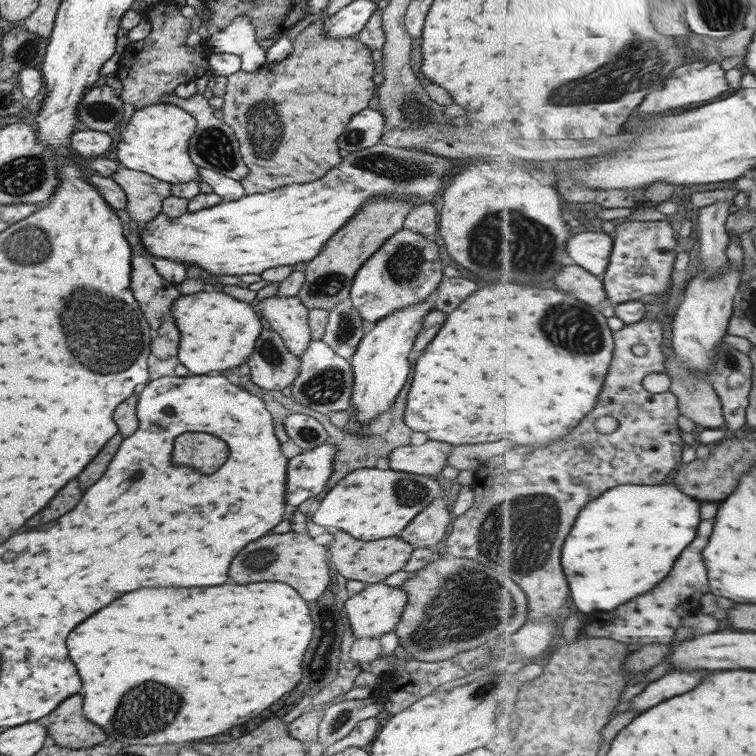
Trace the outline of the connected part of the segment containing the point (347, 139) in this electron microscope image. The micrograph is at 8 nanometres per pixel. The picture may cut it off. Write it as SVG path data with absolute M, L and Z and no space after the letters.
M364 108L349 118L343 134L337 138L337 148L355 152L373 146L386 129L383 115L379 111Z

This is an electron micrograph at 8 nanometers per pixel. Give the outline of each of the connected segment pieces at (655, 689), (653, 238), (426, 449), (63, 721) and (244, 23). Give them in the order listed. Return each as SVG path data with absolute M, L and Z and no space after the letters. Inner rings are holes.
M671 670L660 679L649 683L640 694L632 699L631 708L633 711L647 712L653 706L661 704L663 700L669 700L673 696L693 690L705 676L709 676L709 672L705 670L697 670L697 672Z
M631 222L617 226L612 260L602 276L608 298L615 304L641 300L647 294L663 294L671 285L671 274L682 241L675 239L671 222Z
M429 440L419 446L412 442L407 446L394 448L388 454L387 460L390 460L391 470L436 477L436 474L446 466L449 452L449 444Z
M79 694L69 696L39 722L47 728L47 734L53 738L53 742L65 748L85 749L100 745L105 740L105 734L95 724L83 718Z
M233 17L231 22L221 30L212 30L207 42L213 53L231 53L240 56L240 70L243 72L255 72L261 64L265 63L265 49L256 43L256 36L249 19L237 20Z

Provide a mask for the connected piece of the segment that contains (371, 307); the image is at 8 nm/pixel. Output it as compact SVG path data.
M402 228L385 239L378 250L356 270L348 299L363 322L371 324L398 308L424 301L443 276L437 244L422 234Z

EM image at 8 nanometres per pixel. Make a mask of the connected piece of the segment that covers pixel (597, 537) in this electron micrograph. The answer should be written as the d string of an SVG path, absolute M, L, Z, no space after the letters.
M661 484L661 486L617 486L605 492L585 506L580 512L577 524L563 548L565 574L569 576L570 592L573 592L574 604L583 612L595 610L615 610L617 606L653 590L663 578L669 576L673 564L683 554L683 550L695 540L697 528L701 524L701 501L685 494L678 486Z

